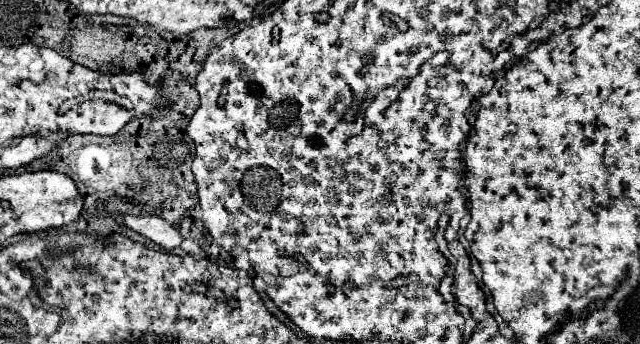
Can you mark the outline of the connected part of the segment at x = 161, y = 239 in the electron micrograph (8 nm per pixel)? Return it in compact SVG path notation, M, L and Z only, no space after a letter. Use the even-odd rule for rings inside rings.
M123 214L123 222L125 222L125 226L133 228L135 232L143 234L145 238L153 240L155 244L159 244L167 250L177 248L181 244L181 234L171 224L167 224L163 218L157 218L157 216L125 216Z

